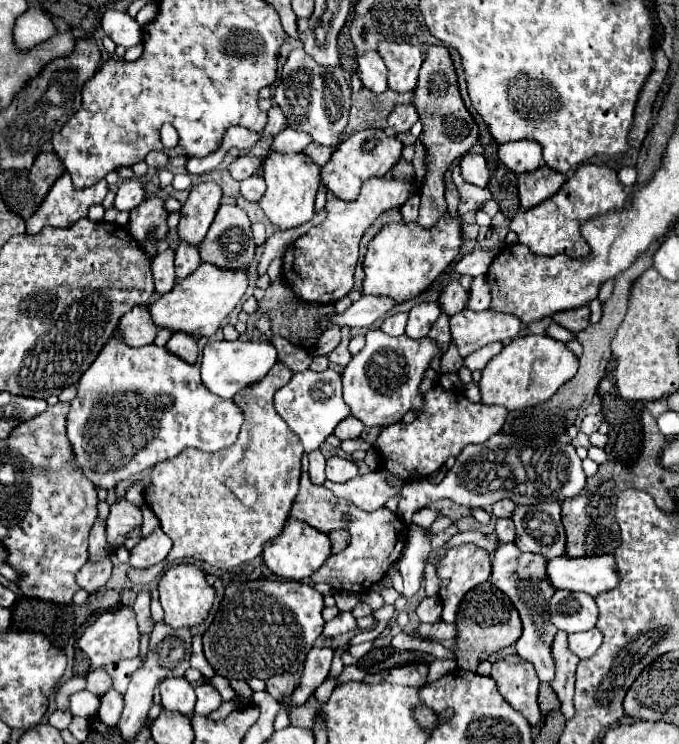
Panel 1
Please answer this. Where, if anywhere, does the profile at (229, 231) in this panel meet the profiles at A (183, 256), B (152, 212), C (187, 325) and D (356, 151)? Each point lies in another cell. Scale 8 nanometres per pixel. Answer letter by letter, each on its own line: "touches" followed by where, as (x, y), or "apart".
A: touches (199, 255)
B: apart
C: touches (224, 266)
D: apart

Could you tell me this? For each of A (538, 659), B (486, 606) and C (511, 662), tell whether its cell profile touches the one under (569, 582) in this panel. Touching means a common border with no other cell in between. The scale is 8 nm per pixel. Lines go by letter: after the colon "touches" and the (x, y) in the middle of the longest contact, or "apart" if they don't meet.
A: touches (548, 577)
B: apart
C: apart

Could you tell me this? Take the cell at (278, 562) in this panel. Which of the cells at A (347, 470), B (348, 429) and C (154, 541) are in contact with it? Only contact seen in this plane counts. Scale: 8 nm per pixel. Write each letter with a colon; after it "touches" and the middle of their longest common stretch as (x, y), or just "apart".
A: apart
B: apart
C: apart

